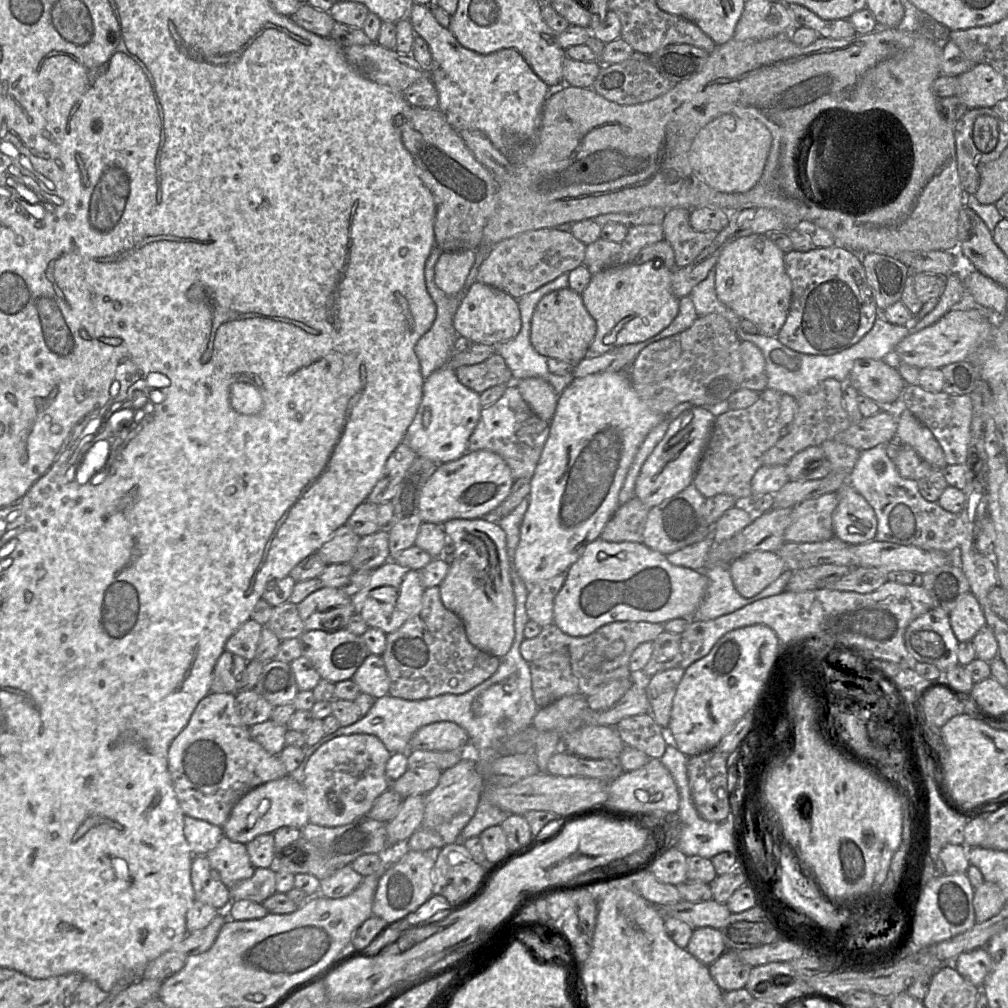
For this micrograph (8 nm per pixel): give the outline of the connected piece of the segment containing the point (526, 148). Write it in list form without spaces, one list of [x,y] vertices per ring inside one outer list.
[[[412,3],[408,19],[415,35],[422,37],[429,46],[432,55],[430,78],[438,92],[438,109],[447,122],[457,132],[461,130],[482,132],[512,166],[521,165],[538,144],[543,107],[553,89],[533,72],[516,49],[507,48],[488,55],[480,55],[463,47],[448,28],[437,22],[430,6]]]

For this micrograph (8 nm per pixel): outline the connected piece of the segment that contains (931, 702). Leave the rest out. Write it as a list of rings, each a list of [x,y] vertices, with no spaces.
[[[942,687],[926,691],[916,710],[922,708],[926,722],[933,727],[941,728],[956,715],[969,715],[970,706],[958,701],[950,692]]]

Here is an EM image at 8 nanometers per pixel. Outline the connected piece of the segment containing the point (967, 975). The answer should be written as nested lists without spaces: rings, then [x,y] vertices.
[[[980,947],[961,953],[953,966],[965,980],[981,988],[990,971],[990,956],[985,947]]]

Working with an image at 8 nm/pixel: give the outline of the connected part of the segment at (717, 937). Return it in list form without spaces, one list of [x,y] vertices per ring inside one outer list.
[[[700,927],[693,929],[685,949],[703,964],[710,965],[726,951],[726,946],[719,929]]]

